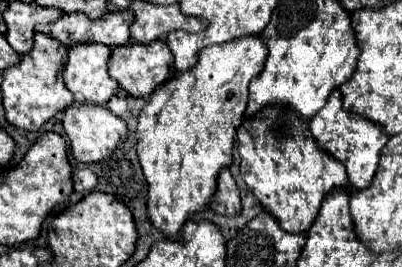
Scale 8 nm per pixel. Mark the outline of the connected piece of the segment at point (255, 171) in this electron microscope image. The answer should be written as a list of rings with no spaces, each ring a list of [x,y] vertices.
[[[261,110],[249,126],[237,130],[239,156],[241,156],[241,176],[257,200],[279,220],[287,232],[307,232],[317,218],[321,200],[335,186],[347,186],[347,172],[343,162],[337,162],[331,154],[325,154],[313,142],[307,122],[293,122],[293,134],[277,134],[277,118],[281,110]]]

